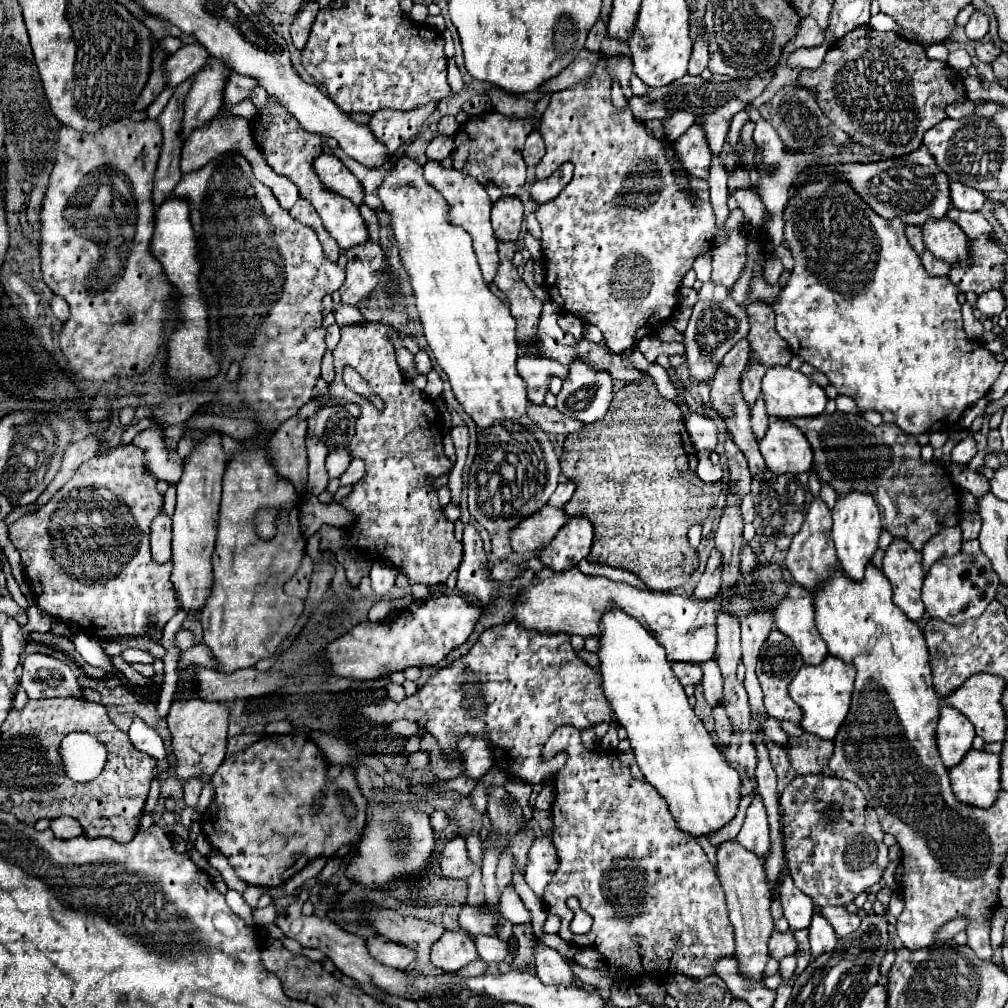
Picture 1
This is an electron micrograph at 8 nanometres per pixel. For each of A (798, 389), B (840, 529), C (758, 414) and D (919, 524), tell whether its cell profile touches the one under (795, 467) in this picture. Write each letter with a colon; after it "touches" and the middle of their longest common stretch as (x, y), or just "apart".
A: touches (781, 418)
B: apart
C: touches (766, 431)
D: touches (807, 441)

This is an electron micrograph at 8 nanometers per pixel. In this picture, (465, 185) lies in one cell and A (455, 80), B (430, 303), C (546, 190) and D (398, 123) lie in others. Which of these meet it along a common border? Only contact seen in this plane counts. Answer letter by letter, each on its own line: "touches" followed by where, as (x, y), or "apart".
A: apart
B: touches (456, 225)
C: apart
D: apart

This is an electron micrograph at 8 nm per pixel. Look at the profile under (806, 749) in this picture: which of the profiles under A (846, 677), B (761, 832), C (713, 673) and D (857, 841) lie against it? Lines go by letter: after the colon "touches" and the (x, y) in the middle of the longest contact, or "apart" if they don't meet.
A: touches (818, 736)
B: apart
C: apart
D: touches (809, 773)

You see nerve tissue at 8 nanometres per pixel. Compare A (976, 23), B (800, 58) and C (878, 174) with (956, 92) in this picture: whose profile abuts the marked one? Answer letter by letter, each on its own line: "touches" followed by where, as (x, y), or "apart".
A: apart
B: touches (822, 61)
C: touches (903, 156)

